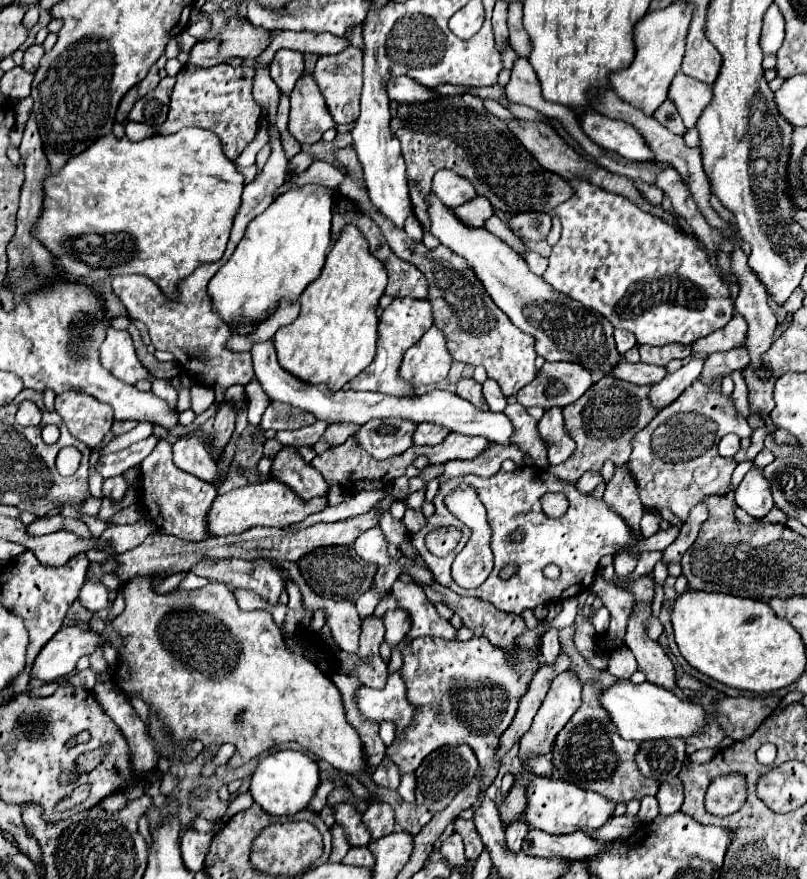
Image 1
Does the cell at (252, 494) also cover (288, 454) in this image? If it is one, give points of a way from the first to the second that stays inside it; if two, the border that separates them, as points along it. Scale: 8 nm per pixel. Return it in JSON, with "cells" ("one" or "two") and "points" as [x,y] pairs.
{"cells":"two","points":[[273,477],[279,479],[282,483],[287,483],[288,487],[293,488],[293,490],[302,499],[310,500],[321,496],[326,497]]}

